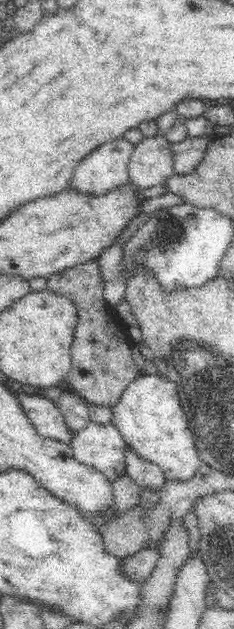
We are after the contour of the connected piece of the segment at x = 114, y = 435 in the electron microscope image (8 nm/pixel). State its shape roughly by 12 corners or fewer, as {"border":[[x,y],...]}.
{"border":[[111,422],[71,434],[75,459],[112,482],[126,472],[126,444]]}

